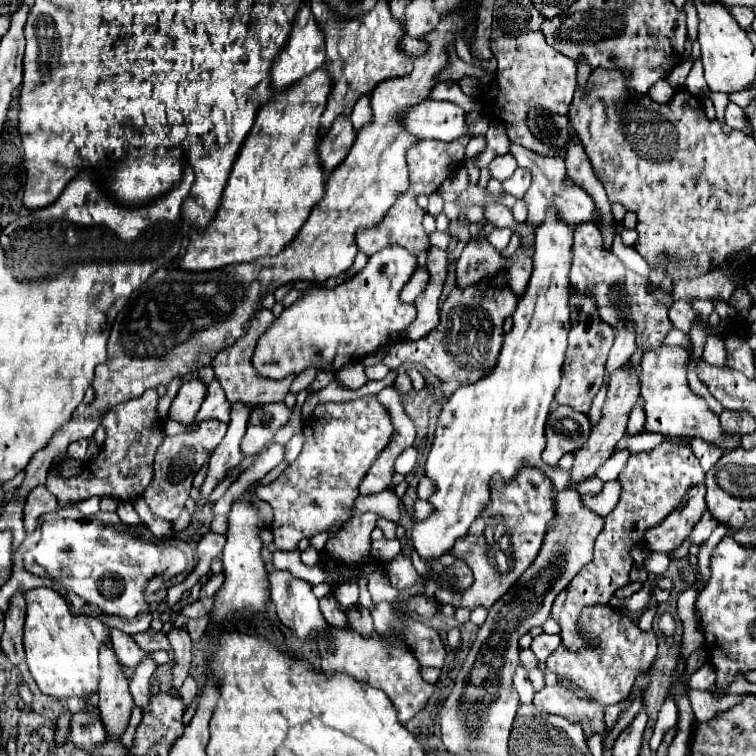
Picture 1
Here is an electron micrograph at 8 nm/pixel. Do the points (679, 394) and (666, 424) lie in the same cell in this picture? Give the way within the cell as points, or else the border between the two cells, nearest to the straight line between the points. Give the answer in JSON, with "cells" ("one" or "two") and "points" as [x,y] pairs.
{"cells":"one","points":[[670,409]]}

